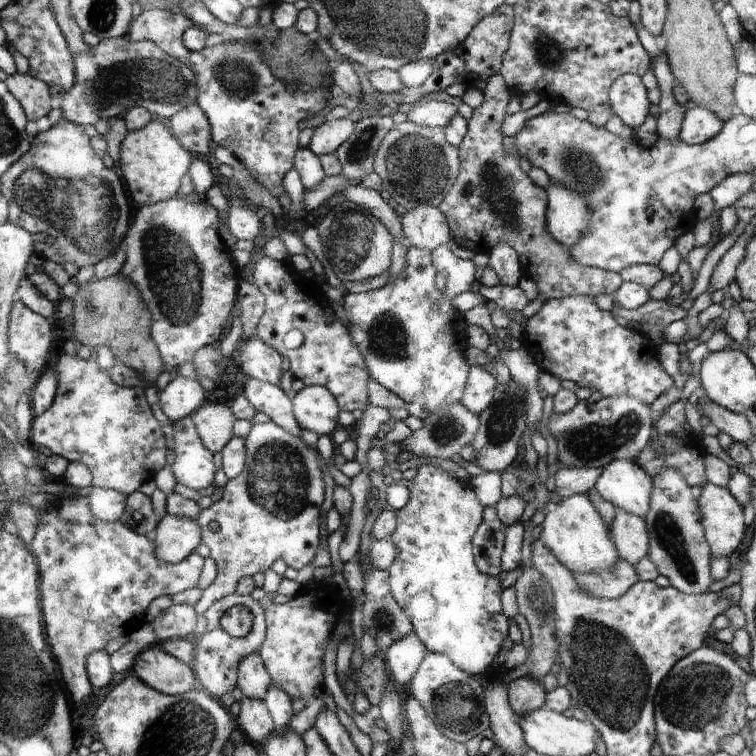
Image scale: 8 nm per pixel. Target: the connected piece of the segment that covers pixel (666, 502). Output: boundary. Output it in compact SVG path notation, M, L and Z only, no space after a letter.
M672 466L662 468L650 480L650 504L643 517L648 531L646 560L656 566L659 575L666 576L670 587L690 595L707 593L713 583L710 570L712 552L706 542L703 518L700 518L698 502L691 493L692 488L684 480L684 476Z

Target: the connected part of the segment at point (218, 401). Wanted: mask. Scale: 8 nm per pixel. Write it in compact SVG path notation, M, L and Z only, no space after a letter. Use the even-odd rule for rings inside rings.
M225 397L206 400L190 417L210 452L220 452L233 437L236 418Z

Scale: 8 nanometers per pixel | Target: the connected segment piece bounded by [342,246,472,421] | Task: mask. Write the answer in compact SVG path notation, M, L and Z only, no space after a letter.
M409 246L407 249L407 266L404 275L390 280L385 286L365 293L349 293L342 298L342 304L348 324L350 338L358 352L365 357L369 365L370 376L374 380L394 392L406 402L410 415L424 421L428 419L442 404L452 404L461 400L465 384L468 382L468 364L464 362L458 344L458 334L466 334L459 311L452 305L458 295L468 292L472 282L460 282L458 288L445 288L441 291L434 286L436 270L432 266L432 256L428 250Z

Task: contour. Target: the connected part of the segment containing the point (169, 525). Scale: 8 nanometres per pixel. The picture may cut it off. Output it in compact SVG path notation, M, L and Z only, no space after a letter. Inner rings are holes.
M170 514L159 519L154 539L158 560L166 564L176 564L188 558L203 543L198 522Z

